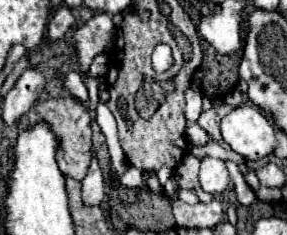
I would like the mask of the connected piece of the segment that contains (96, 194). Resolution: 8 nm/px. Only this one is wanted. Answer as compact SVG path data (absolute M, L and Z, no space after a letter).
M92 159L86 177L82 179L82 199L84 205L98 205L104 199L104 173L98 159Z

